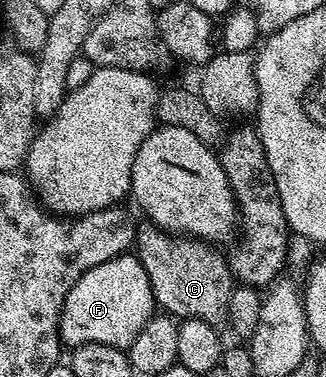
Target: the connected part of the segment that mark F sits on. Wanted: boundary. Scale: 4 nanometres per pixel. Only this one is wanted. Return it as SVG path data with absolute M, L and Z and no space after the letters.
M126 252L83 272L83 276L79 276L77 283L71 288L71 292L67 292L67 300L61 309L61 341L69 348L82 346L88 342L128 348L154 314L151 280L147 280L147 272L136 256Z

